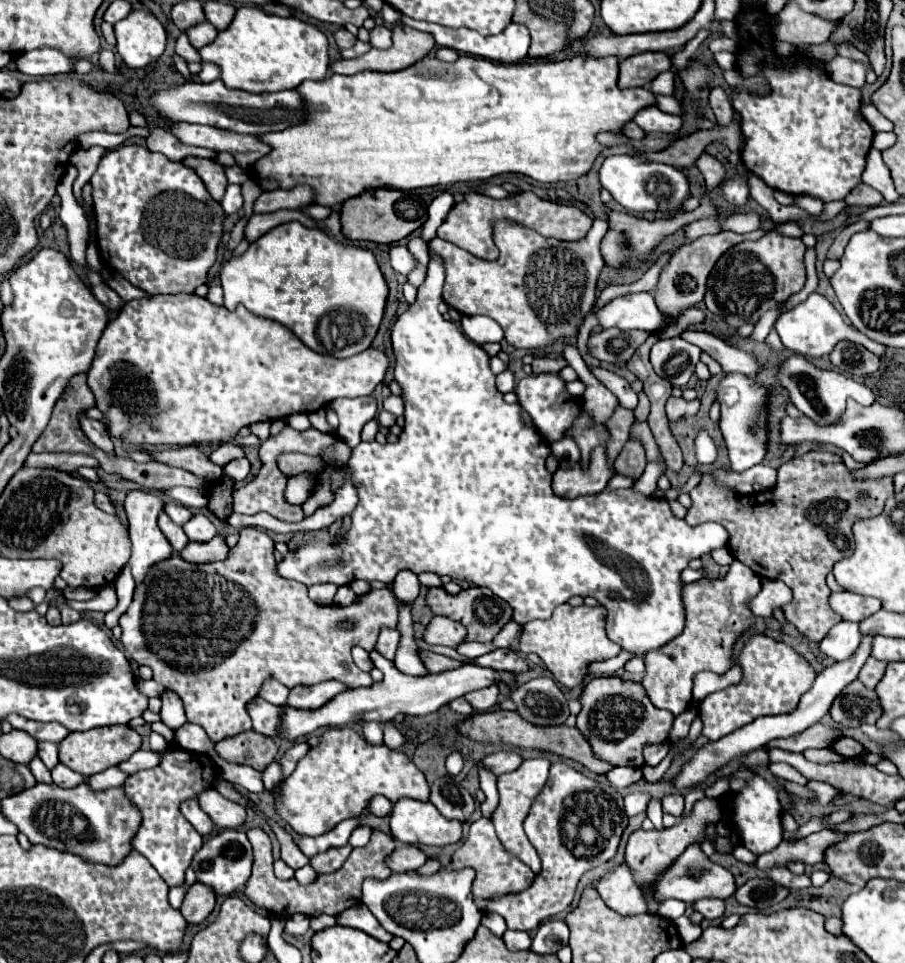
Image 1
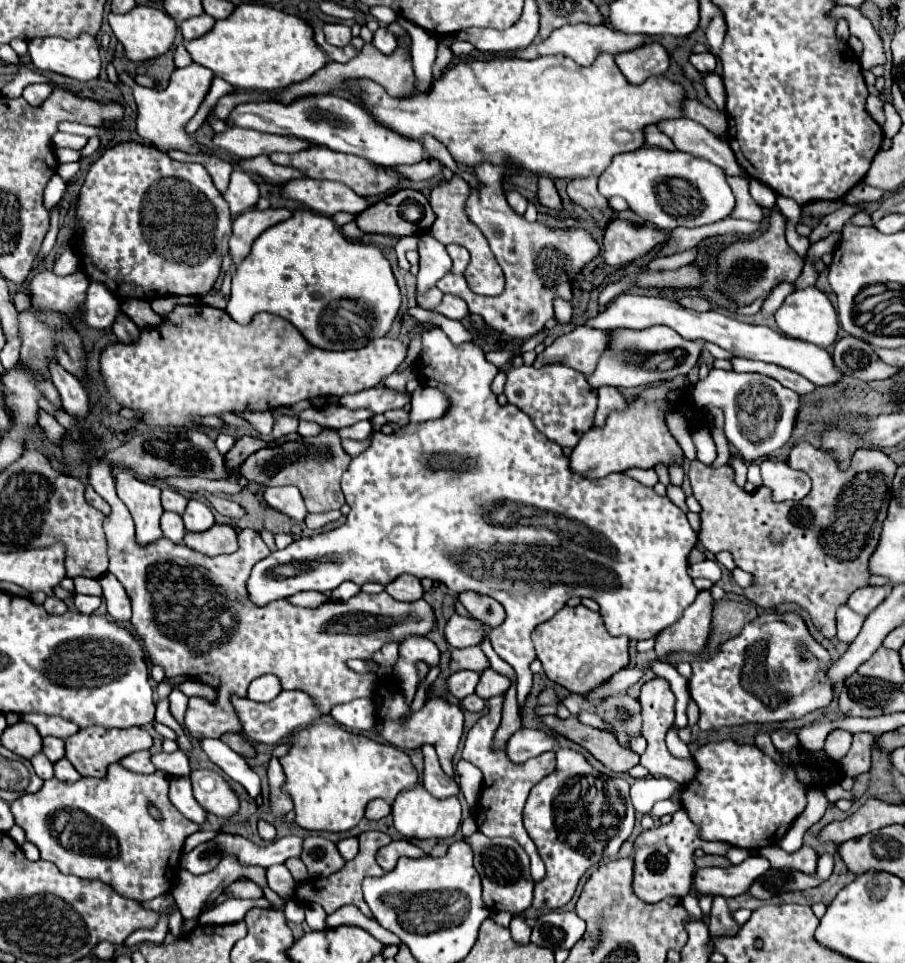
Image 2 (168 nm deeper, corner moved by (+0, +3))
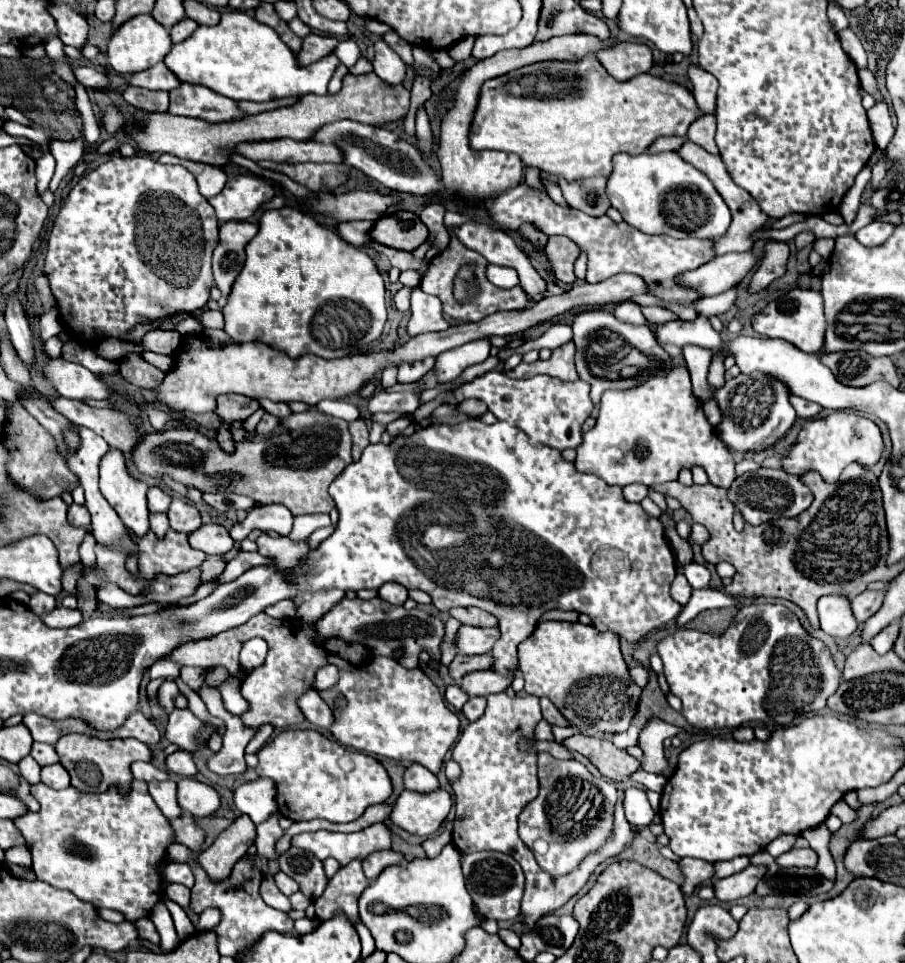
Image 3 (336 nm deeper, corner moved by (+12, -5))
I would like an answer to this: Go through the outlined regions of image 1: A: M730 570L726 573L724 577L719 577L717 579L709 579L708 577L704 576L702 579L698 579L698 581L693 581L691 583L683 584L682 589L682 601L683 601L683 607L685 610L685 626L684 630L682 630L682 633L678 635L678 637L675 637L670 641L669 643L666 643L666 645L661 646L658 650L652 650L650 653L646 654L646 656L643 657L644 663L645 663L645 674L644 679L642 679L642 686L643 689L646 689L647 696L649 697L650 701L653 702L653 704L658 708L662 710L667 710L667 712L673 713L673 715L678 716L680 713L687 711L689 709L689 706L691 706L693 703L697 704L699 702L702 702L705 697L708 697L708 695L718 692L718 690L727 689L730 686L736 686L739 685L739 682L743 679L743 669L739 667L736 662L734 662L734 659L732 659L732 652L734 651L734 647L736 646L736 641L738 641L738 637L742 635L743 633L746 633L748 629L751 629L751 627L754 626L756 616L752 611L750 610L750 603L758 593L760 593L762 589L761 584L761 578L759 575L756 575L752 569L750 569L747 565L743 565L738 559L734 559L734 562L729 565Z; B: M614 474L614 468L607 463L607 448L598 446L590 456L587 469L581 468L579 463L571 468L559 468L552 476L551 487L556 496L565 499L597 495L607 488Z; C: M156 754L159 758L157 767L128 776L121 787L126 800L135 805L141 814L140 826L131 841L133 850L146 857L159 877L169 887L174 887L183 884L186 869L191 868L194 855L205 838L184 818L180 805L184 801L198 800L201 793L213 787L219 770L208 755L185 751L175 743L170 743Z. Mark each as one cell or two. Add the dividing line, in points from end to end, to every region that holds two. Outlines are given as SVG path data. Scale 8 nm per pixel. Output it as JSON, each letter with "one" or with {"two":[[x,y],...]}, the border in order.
{"A":{"two":[[735,664],[721,673],[711,670],[698,672],[693,677],[693,702]]},"B":"one","C":"one"}

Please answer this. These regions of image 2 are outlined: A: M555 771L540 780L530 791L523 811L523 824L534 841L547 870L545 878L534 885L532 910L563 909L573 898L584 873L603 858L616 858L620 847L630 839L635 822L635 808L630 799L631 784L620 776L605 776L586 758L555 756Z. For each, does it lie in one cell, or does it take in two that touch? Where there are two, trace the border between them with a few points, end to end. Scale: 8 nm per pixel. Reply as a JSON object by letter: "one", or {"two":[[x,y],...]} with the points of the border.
{"A":"one"}

